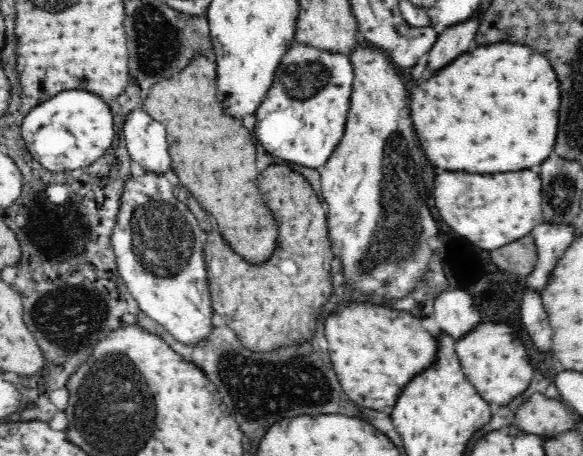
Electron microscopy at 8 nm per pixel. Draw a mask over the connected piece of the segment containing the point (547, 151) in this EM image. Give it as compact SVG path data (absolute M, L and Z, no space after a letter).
M496 42L462 54L458 60L440 70L420 88L414 88L410 108L420 144L422 148L426 148L428 158L436 166L442 166L450 172L468 174L500 174L528 170L548 160L556 146L560 84L548 58L544 58L536 50L520 44Z

